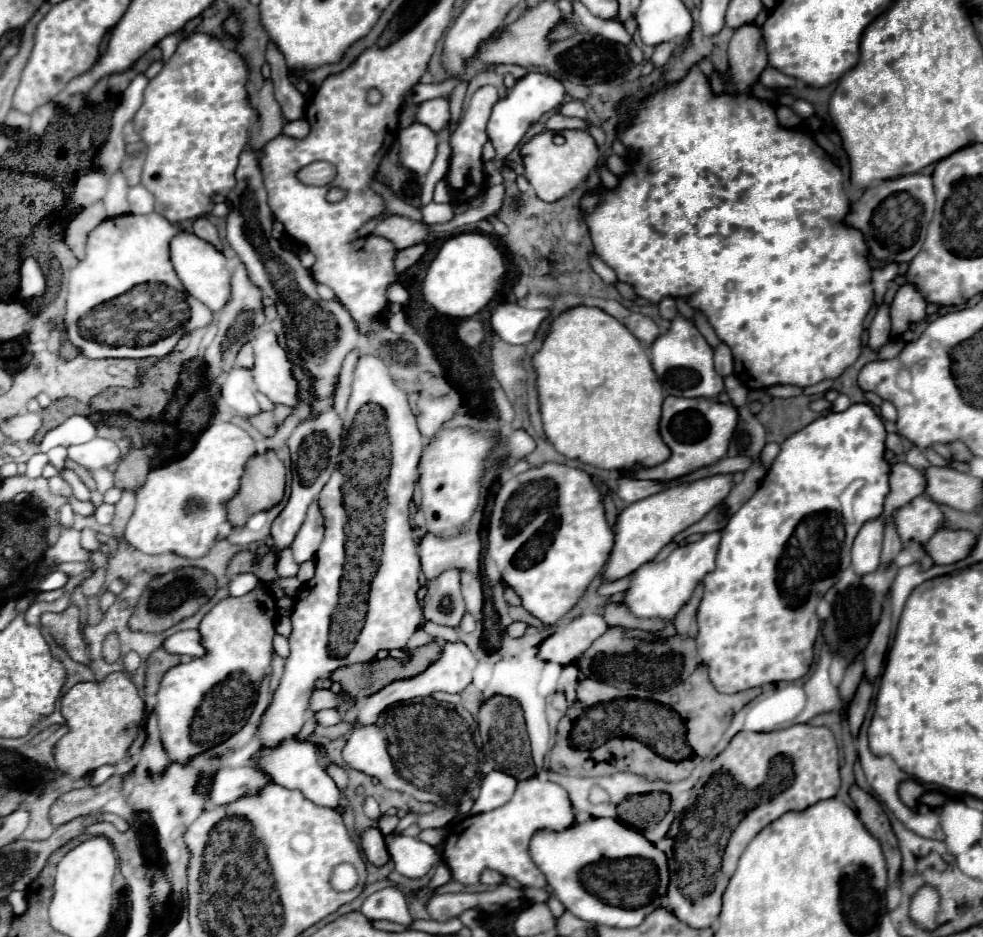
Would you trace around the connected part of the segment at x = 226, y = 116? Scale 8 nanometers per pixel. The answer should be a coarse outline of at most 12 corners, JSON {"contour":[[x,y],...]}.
{"contour":[[182,39],[132,121],[170,221],[234,189],[258,111],[242,55]]}

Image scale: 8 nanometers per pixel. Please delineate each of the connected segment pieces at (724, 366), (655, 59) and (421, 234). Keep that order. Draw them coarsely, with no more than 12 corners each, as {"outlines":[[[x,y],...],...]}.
{"outlines":[[[720,343],[714,351],[716,371],[732,375],[734,361],[730,347]],[[670,43],[654,49],[650,63],[654,69],[664,67],[672,57]],[[382,217],[372,233],[406,249],[428,239],[424,223]]]}

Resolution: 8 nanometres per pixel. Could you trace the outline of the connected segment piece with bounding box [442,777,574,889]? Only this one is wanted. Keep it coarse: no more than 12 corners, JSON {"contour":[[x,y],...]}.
{"contour":[[538,777],[512,801],[450,825],[442,859],[452,881],[494,869],[524,887],[546,877],[528,843],[564,831],[568,793]]}

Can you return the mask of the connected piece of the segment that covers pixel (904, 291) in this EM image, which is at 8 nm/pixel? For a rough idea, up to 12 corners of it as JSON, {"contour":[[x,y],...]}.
{"contour":[[902,285],[890,305],[898,337],[926,317],[926,299]]}

